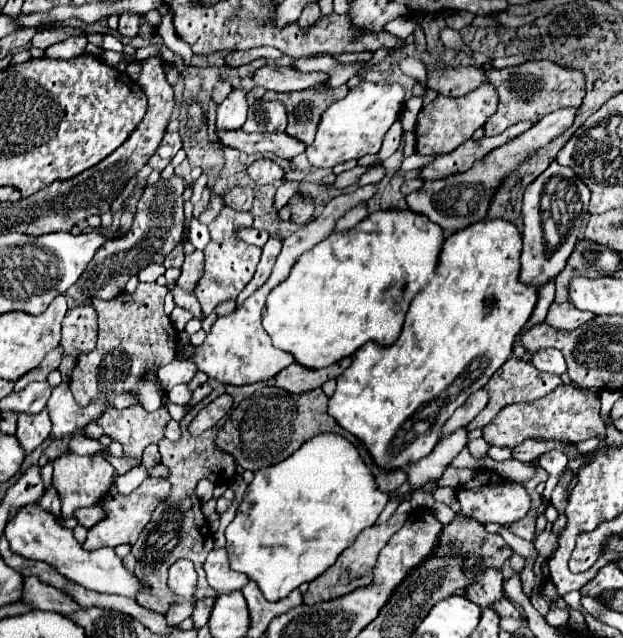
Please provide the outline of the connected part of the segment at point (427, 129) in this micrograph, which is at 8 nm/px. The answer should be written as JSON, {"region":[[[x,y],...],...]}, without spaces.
{"region":[[[486,83],[474,89],[472,93],[466,93],[464,97],[436,97],[432,103],[428,103],[420,113],[418,113],[418,125],[416,125],[416,151],[420,155],[440,155],[440,153],[450,153],[456,147],[460,147],[464,141],[472,137],[472,133],[484,125],[484,121],[496,113],[498,109],[498,97],[496,89]]]}

